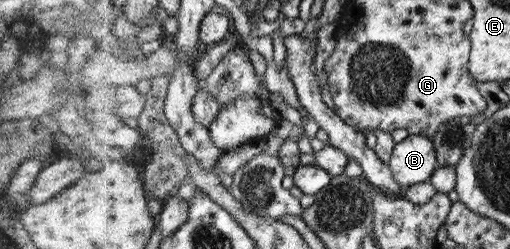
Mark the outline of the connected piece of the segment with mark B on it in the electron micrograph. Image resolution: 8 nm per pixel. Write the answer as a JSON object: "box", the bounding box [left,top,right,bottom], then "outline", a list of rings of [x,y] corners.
{"box":[388,134,438,190],"outline":[[[409,134],[393,146],[388,166],[395,181],[404,190],[417,183],[427,182],[438,167],[432,140],[427,136]]]}

